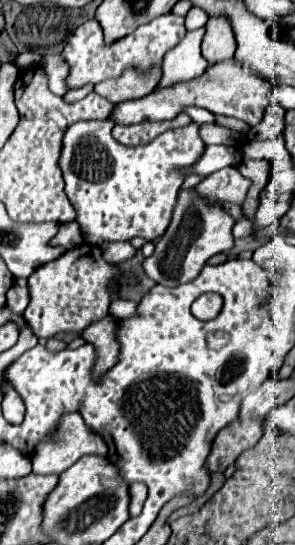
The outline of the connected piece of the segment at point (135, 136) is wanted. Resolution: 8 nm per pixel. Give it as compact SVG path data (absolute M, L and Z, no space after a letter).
M178 114L178 118L174 120L164 120L164 122L140 122L140 124L132 124L132 126L122 126L116 124L112 130L112 136L126 144L126 146L140 146L140 144L148 144L152 142L158 134L162 134L170 129L186 126L191 123L191 118L185 114Z

